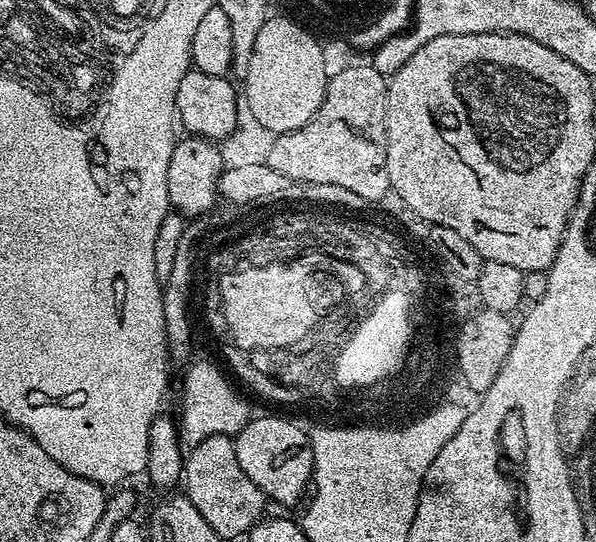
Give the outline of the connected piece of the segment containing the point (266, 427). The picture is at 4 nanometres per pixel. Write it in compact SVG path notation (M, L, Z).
M263 415L260 419L251 417L237 431L234 441L237 465L245 469L245 477L249 477L249 481L253 481L253 485L257 485L257 489L261 489L270 502L272 499L283 507L291 507L299 498L302 500L308 494L315 470L311 440L306 430L303 432L297 424L287 419Z

